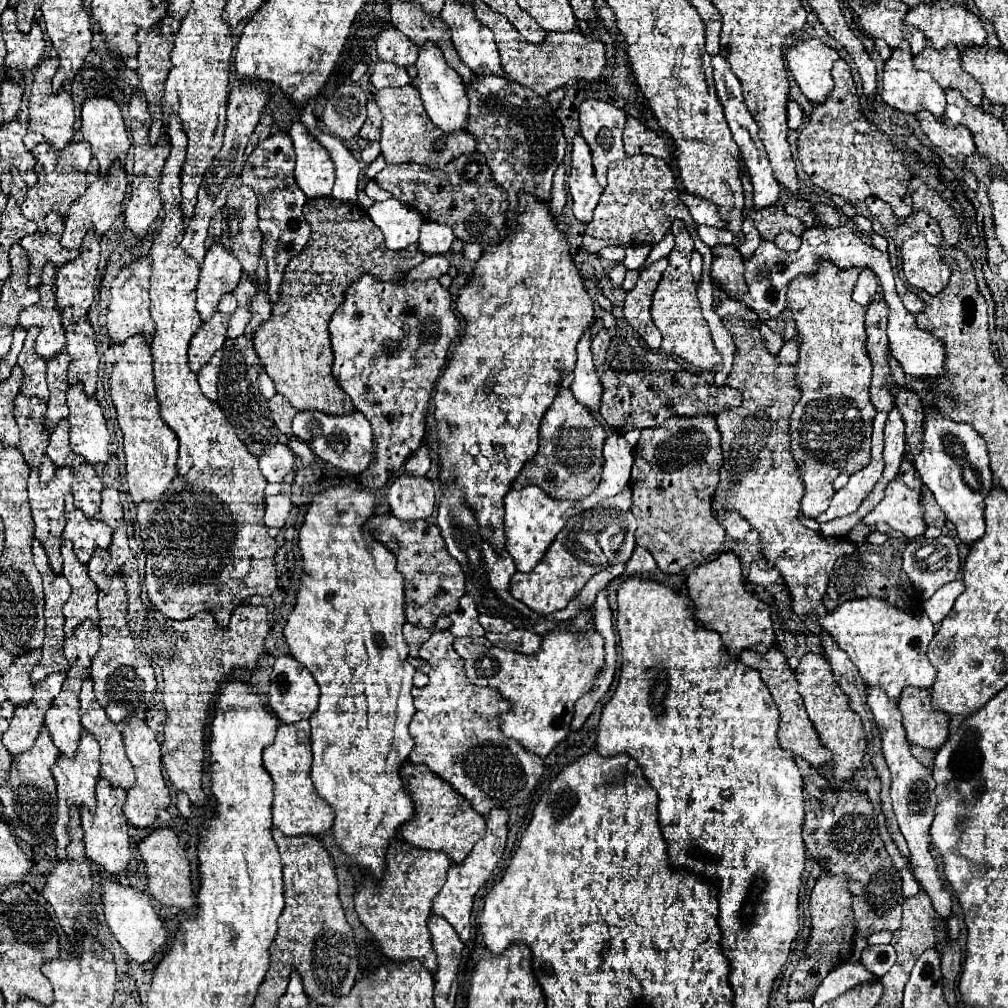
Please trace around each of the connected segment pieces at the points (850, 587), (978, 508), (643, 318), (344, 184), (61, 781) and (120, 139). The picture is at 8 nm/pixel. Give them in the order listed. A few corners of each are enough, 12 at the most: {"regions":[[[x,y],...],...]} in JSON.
{"regions":[[[863,543],[841,557],[823,603],[827,613],[855,597],[911,613],[921,595],[901,567],[905,543]],[[929,415],[913,459],[957,537],[985,533],[985,441]],[[659,259],[639,273],[623,315],[651,349],[661,333],[651,319],[651,297],[667,267]],[[313,105],[301,113],[311,137],[335,165],[331,195],[357,203],[357,159],[335,135],[319,129]],[[81,735],[53,767],[57,857],[69,845],[69,809],[95,809],[99,745]],[[87,99],[81,133],[93,157],[117,161],[131,147],[113,99]]]}

